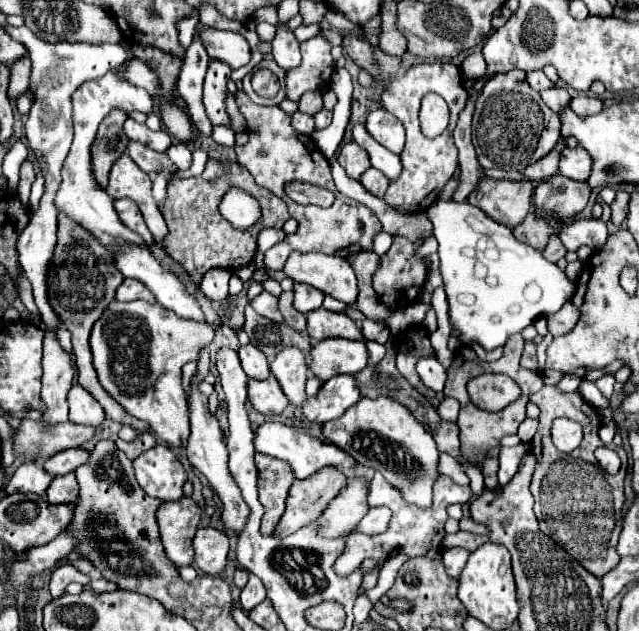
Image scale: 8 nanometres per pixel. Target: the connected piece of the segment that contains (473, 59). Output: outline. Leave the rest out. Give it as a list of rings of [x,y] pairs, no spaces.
[[[477,48],[471,52],[471,54],[467,54],[463,60],[461,60],[461,74],[463,74],[463,78],[481,78],[481,76],[485,76],[485,72],[487,72],[487,62],[485,60],[481,60],[481,54],[477,52]]]

